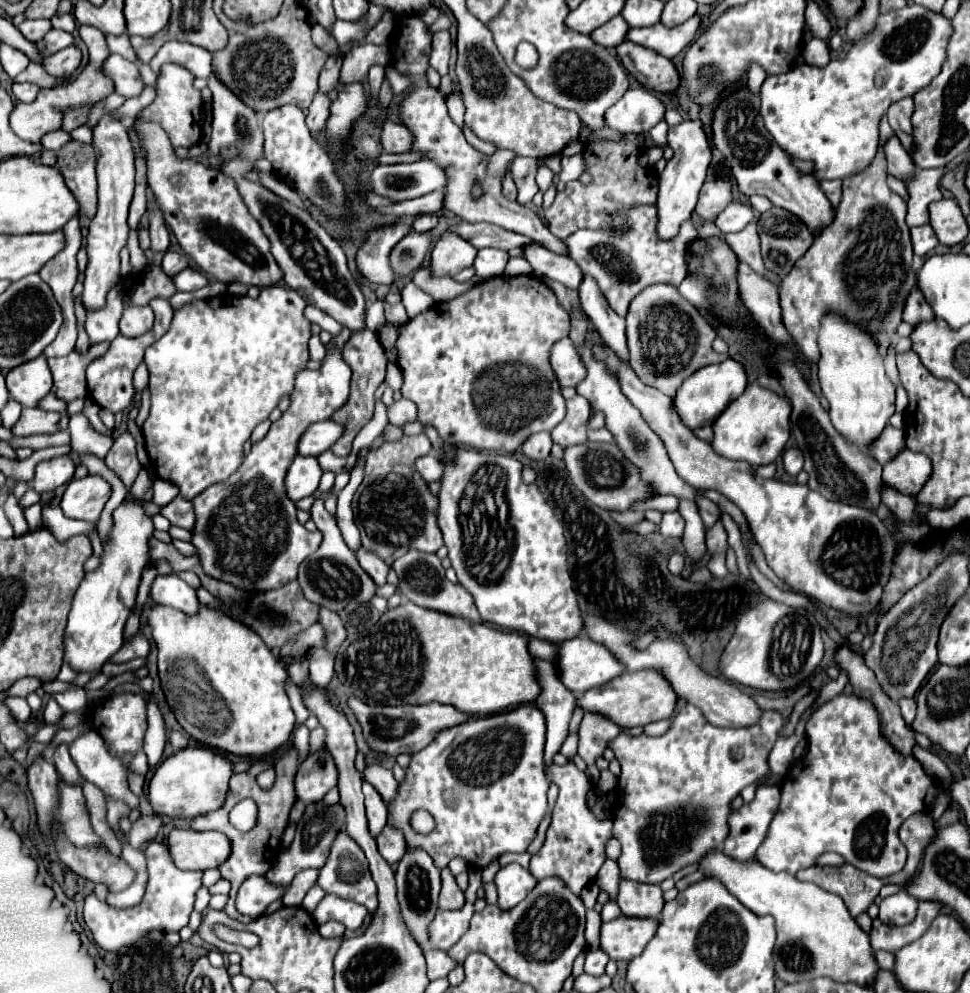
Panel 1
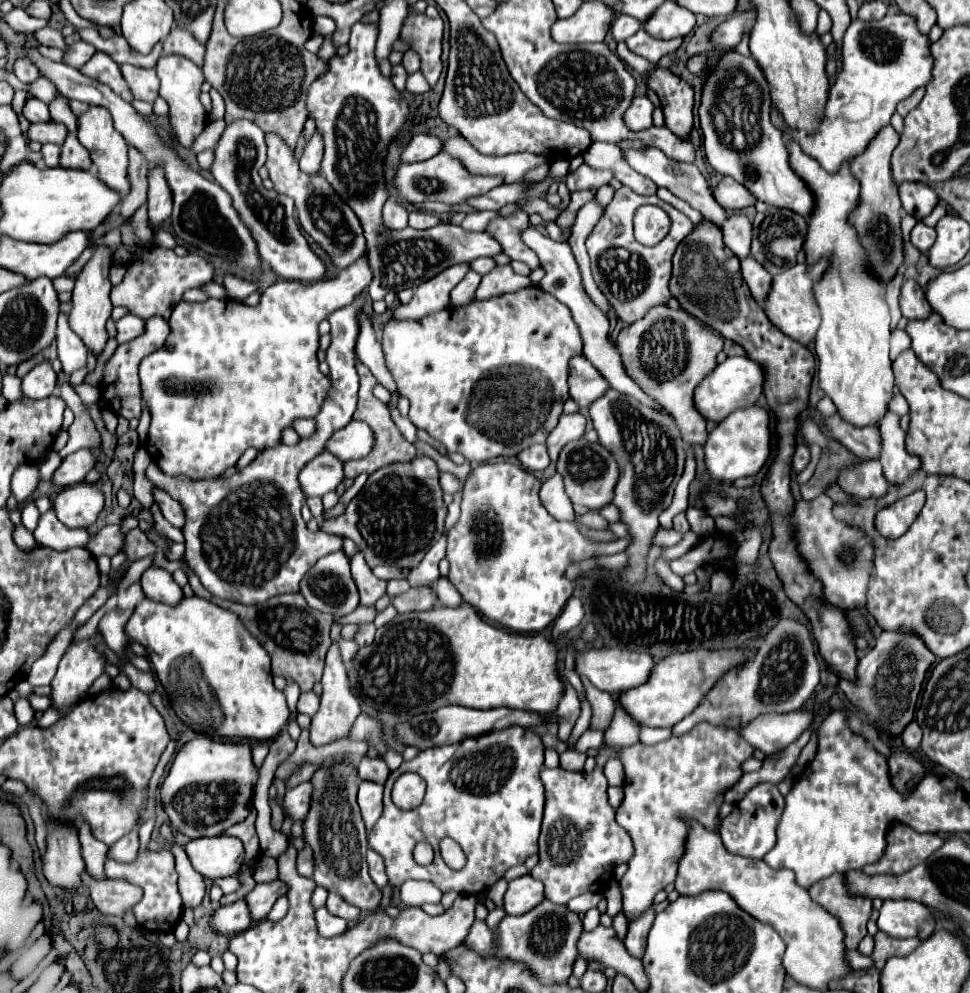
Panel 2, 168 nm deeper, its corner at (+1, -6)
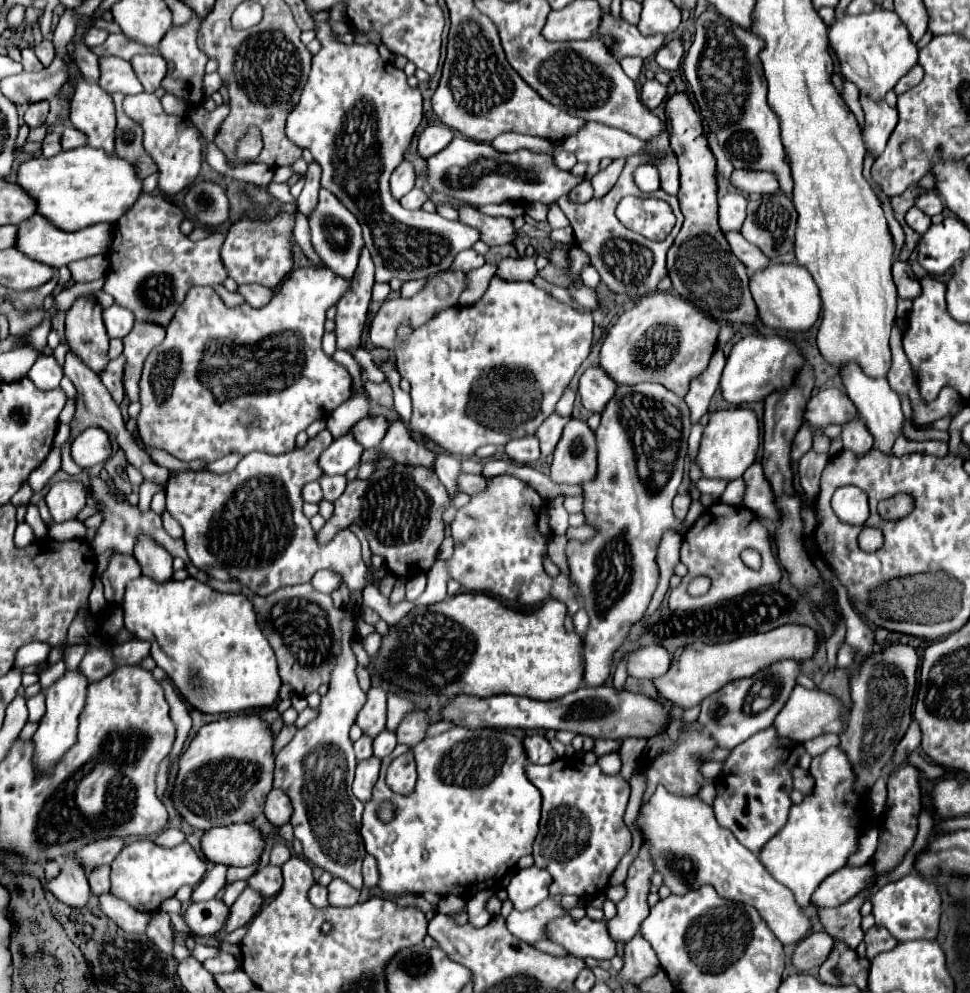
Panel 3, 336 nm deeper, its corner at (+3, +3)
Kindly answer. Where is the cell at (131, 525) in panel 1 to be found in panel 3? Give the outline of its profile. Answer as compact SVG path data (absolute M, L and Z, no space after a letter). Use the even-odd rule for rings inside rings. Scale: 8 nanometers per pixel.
M66 671L64 677L58 679L52 687L42 689L42 693L46 695L46 715L42 717L38 731L32 737L32 741L34 741L34 769L38 775L52 773L58 759L62 759L62 755L78 741L76 739L78 715L84 707L86 687L88 687L88 681L80 671Z

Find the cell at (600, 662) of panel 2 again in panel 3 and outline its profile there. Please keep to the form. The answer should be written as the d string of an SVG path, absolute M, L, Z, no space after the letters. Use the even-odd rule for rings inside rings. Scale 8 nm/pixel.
M662 645L634 649L628 657L628 673L636 679L658 679L672 663L672 655Z

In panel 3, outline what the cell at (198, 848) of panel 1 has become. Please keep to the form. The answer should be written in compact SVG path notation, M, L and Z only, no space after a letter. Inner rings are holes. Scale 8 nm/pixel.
M250 823L214 827L202 837L202 851L214 863L248 867L264 853L264 835Z

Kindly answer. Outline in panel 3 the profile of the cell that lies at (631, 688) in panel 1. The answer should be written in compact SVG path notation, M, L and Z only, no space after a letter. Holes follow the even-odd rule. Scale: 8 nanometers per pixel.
M782 625L778 629L772 629L768 633L758 633L750 637L740 637L730 643L720 643L720 645L688 645L682 651L674 653L674 667L658 679L654 679L654 685L658 687L660 695L666 697L670 703L690 709L694 705L700 705L702 699L724 687L726 683L734 679L744 679L752 677L758 671L784 661L784 659L794 659L794 661L808 661L814 657L818 649L818 633L810 627L804 625Z

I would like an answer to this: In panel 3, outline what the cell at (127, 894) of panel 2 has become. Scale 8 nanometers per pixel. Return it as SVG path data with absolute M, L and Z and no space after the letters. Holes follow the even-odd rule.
M110 893L100 895L100 907L126 933L146 933L152 919L152 913L138 913L128 903L122 903L122 899L114 899Z

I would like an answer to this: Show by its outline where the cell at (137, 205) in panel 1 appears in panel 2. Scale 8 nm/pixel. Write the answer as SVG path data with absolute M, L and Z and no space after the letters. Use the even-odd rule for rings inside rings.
M130 148L130 166L128 166L128 178L130 178L130 194L122 200L120 216L128 220L144 202L146 202L146 190L148 190L148 162L136 148Z

